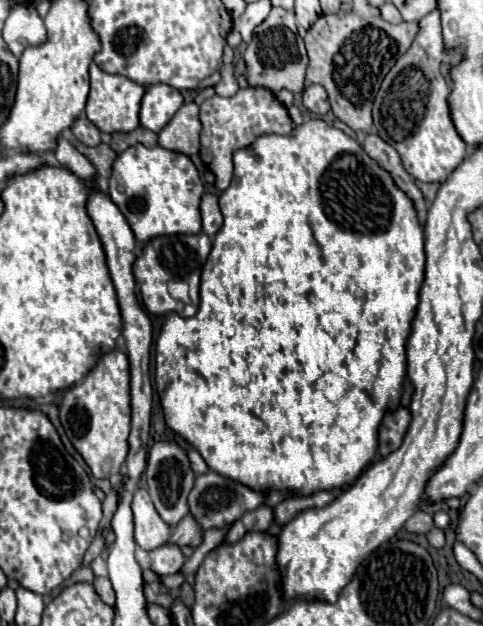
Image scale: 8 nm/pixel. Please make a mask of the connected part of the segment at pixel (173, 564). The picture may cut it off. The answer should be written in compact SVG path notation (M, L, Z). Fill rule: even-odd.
M159 546L157 550L151 550L149 552L149 558L151 558L151 570L159 576L165 576L165 574L177 574L185 562L183 558L183 552L179 546Z

